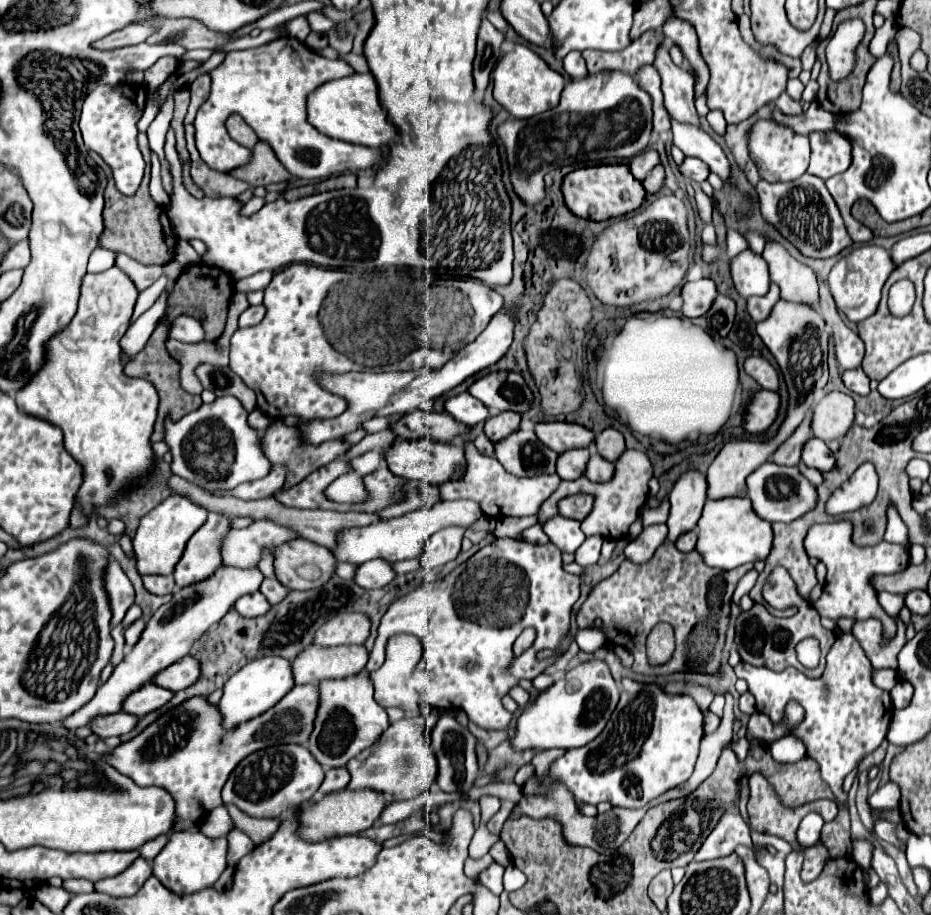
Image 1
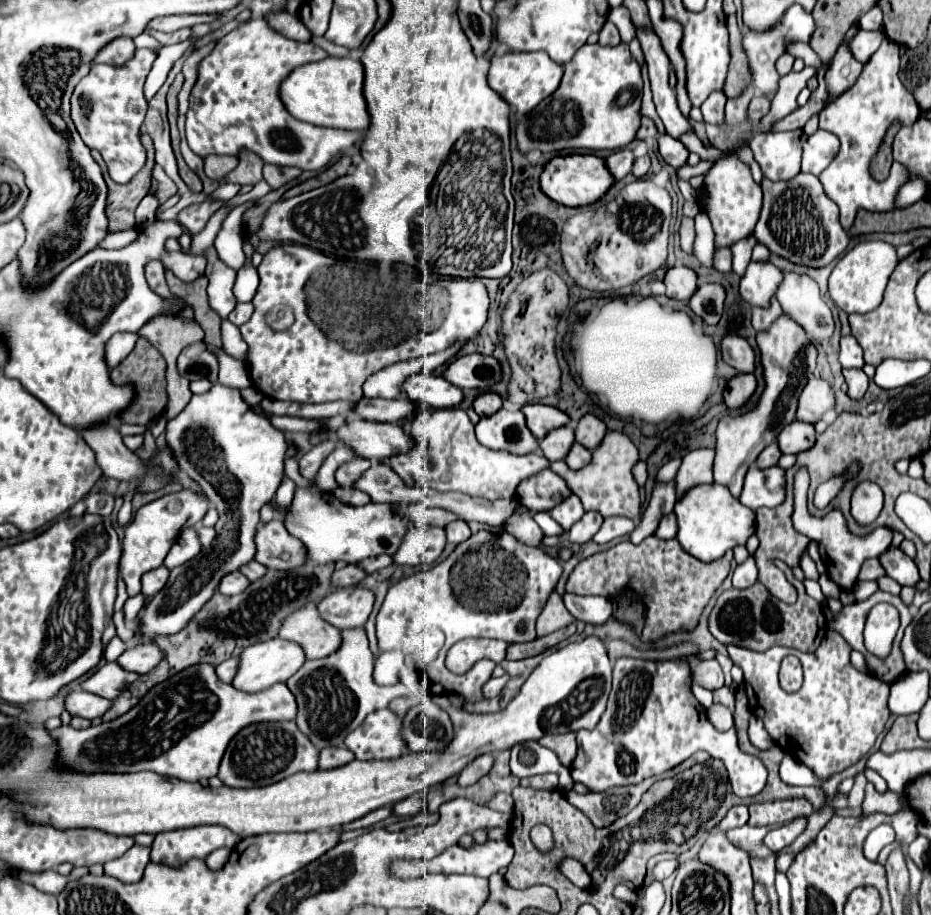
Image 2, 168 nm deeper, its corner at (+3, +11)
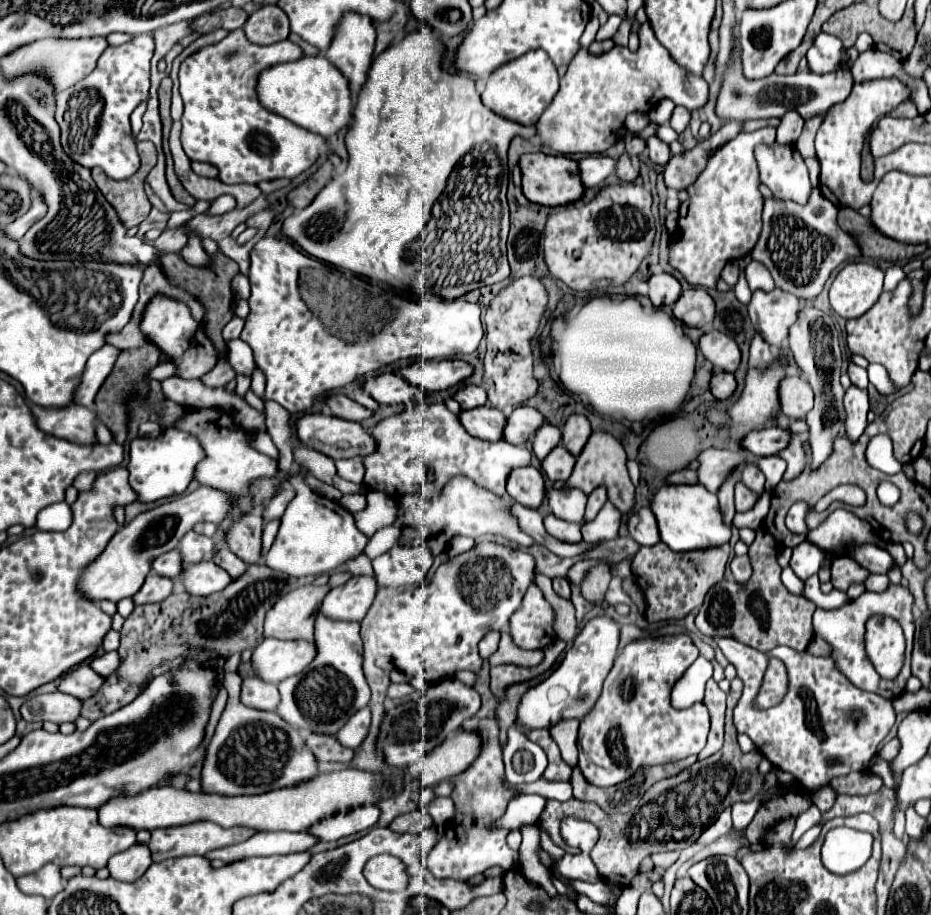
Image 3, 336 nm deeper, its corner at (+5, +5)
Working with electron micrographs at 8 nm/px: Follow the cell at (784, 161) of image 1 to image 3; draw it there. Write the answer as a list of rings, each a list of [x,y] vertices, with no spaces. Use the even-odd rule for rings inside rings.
[[[770,143],[756,147],[756,163],[760,171],[760,181],[778,199],[792,199],[806,203],[810,195],[808,169],[802,155],[798,155],[794,143]]]

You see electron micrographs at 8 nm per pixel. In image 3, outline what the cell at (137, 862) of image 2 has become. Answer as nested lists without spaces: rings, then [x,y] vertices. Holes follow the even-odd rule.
[[[132,845],[130,849],[116,853],[108,861],[110,877],[124,883],[140,879],[150,865],[152,865],[152,859],[150,859],[148,845]]]

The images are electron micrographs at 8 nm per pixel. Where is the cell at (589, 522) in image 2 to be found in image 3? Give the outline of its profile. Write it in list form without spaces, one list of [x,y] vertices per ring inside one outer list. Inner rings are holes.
[[[598,487],[596,491],[590,493],[588,497],[588,505],[586,505],[586,515],[584,515],[584,521],[590,521],[598,515],[598,511],[604,507],[606,503],[606,489],[604,487]]]

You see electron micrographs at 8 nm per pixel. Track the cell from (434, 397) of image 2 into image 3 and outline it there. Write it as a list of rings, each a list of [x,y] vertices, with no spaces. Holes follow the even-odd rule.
[[[382,373],[364,383],[364,389],[382,405],[400,405],[416,401],[418,391],[412,383],[406,383],[398,373]]]

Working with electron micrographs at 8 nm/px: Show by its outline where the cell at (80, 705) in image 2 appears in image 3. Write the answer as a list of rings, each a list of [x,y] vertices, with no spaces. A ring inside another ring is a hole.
[[[56,691],[28,699],[20,707],[20,713],[26,721],[52,721],[62,725],[66,721],[76,721],[80,717],[80,709],[82,709],[80,699]]]

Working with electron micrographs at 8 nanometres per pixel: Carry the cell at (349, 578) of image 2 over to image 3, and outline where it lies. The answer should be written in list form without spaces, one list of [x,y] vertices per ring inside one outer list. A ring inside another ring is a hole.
[[[330,585],[300,587],[276,601],[266,613],[264,637],[274,639],[302,639],[314,643],[316,609],[330,591]]]

